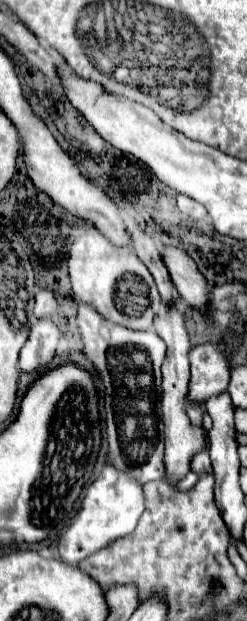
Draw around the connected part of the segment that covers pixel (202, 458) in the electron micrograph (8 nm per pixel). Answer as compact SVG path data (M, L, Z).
M203 451L194 456L191 462L191 471L195 472L196 474L201 474L203 472L213 474L208 451Z

